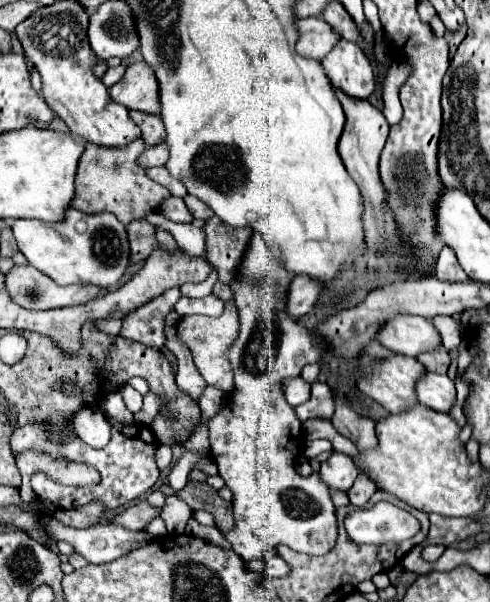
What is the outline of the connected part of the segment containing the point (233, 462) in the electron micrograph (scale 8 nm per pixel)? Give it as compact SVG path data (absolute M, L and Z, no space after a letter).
M253 234L239 268L241 282L231 284L239 312L239 336L225 354L235 372L235 390L211 420L199 418L197 422L197 426L207 424L219 476L233 492L235 528L225 538L245 562L271 560L279 544L305 554L327 554L337 540L329 488L317 472L303 478L293 466L295 456L301 454L303 426L283 398L281 380L299 376L301 368L317 362L325 348L313 332L287 314L291 278L293 274L277 264L265 240Z

